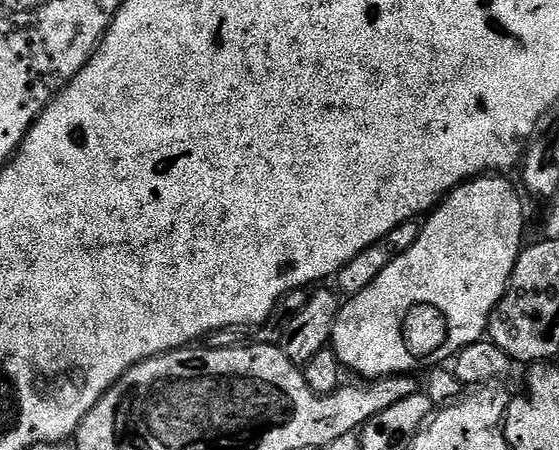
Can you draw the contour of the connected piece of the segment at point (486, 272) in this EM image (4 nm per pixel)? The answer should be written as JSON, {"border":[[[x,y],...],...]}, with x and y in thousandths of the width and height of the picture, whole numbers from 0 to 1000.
{"border":[[[873,387],[848,400],[837,400],[835,407],[823,409],[821,416],[810,420],[807,433],[798,438],[785,460],[755,491],[746,538],[739,538],[739,547],[732,547],[732,556],[725,556],[725,564],[717,564],[703,582],[696,582],[696,591],[689,591],[689,600],[682,600],[682,609],[674,609],[671,624],[653,644],[646,644],[646,653],[626,660],[608,682],[603,716],[596,724],[590,771],[597,773],[603,796],[614,807],[614,816],[623,829],[637,827],[642,833],[637,838],[657,849],[678,844],[683,836],[750,831],[758,822],[798,811],[801,802],[819,791],[830,773],[866,753],[871,718],[878,711],[878,693],[896,671],[911,618],[918,609],[918,591],[939,549],[939,531],[936,533],[936,444],[928,438],[930,420],[927,416],[921,420],[907,398],[909,393],[900,387]]]}

